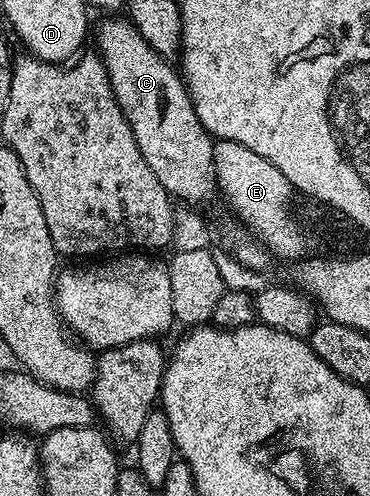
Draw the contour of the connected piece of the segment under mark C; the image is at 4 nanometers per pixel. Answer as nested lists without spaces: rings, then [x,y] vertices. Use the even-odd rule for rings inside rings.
[[[105,16],[101,23],[96,23],[97,46],[101,63],[107,68],[107,76],[111,84],[111,92],[115,92],[115,100],[127,120],[131,124],[131,132],[135,136],[135,144],[139,144],[139,152],[143,152],[143,160],[147,160],[151,172],[159,176],[159,184],[174,199],[182,198],[185,202],[205,202],[217,190],[217,177],[213,163],[214,137],[208,134],[195,112],[193,102],[182,75],[175,71],[170,59],[159,56],[143,36],[133,27],[125,16]]]

